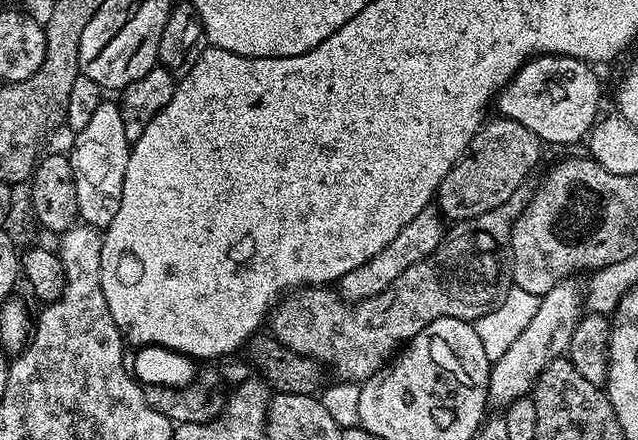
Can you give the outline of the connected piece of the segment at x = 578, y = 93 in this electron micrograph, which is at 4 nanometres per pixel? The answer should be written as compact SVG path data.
M536 55L509 80L497 95L498 114L504 119L517 121L517 125L525 125L544 144L575 143L584 138L600 118L599 111L599 79L595 76L596 68L580 59L564 55Z

